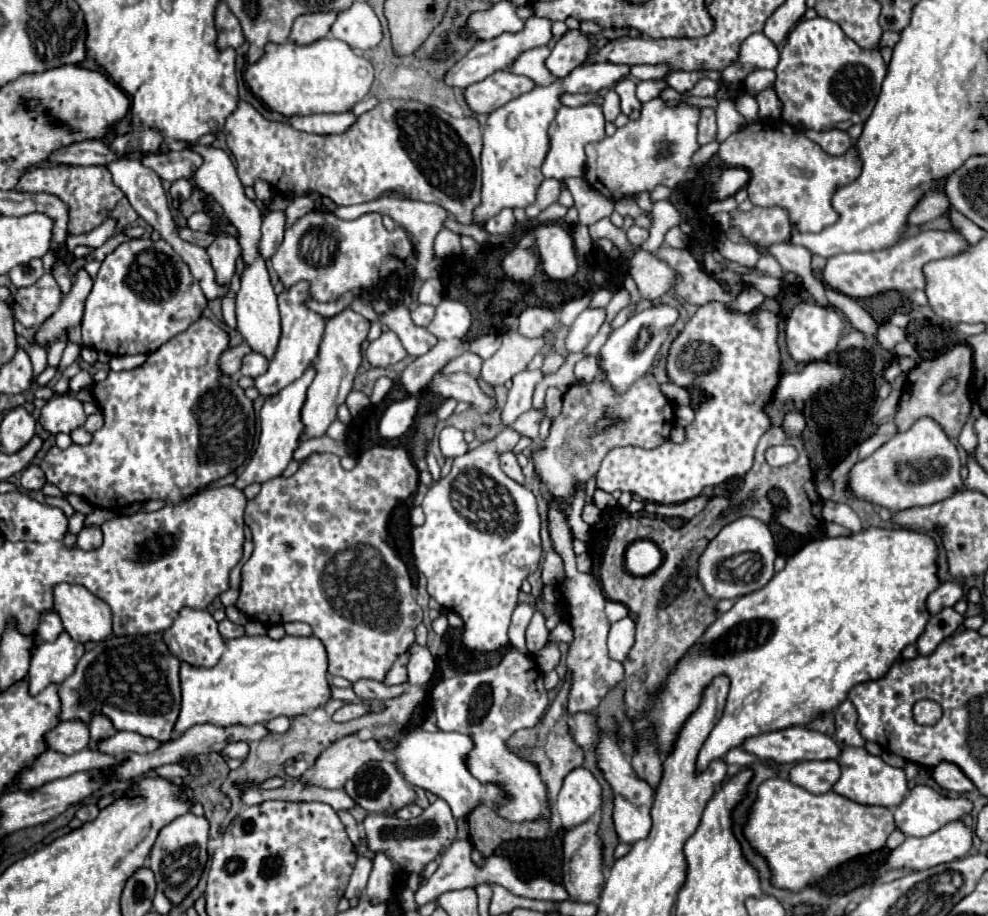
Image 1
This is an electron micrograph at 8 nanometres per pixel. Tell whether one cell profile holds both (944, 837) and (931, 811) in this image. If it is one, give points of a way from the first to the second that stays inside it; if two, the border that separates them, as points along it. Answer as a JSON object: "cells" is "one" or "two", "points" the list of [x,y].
{"cells":"two","points":[[908,837],[929,836],[929,834],[933,834],[933,832],[942,828],[945,824],[953,820],[962,819]]}

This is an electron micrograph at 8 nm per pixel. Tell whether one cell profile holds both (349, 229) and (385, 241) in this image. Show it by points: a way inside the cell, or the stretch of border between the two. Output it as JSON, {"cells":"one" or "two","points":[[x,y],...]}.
{"cells":"one","points":[[364,246]]}

